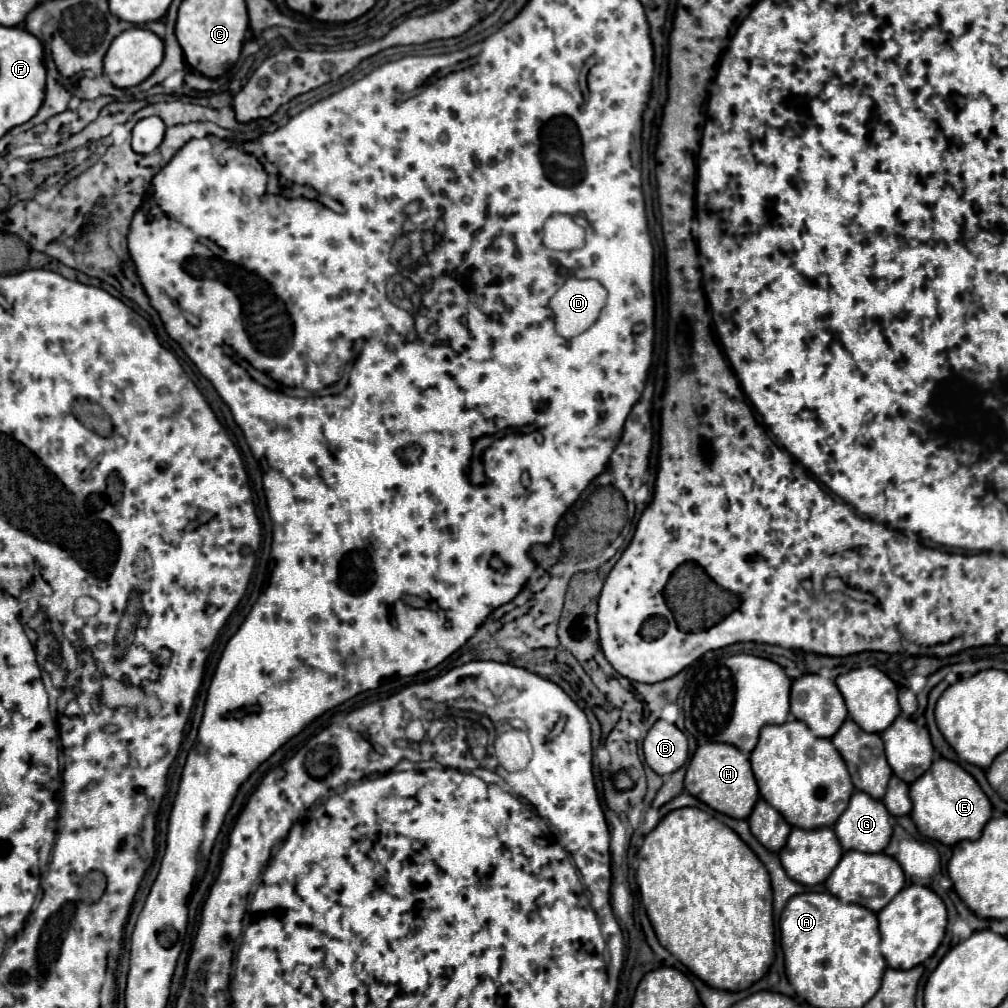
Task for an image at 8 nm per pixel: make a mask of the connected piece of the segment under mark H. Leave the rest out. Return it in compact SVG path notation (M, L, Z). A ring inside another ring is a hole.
M705 743L695 751L687 767L685 791L733 819L747 819L759 801L759 789L751 771L749 755L727 743Z

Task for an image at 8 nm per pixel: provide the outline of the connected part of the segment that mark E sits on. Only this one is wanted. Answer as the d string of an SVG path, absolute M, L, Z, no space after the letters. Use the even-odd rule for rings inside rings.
M939 757L937 761L933 761L929 771L921 775L921 779L917 779L909 789L913 801L911 819L917 825L919 833L943 845L955 845L965 839L979 839L985 823L991 819L993 809L987 795L965 769L949 759Z

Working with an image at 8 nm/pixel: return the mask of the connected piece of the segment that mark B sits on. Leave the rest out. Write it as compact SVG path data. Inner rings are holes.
M657 721L643 741L645 761L657 775L669 775L685 765L689 757L687 737L671 723Z

